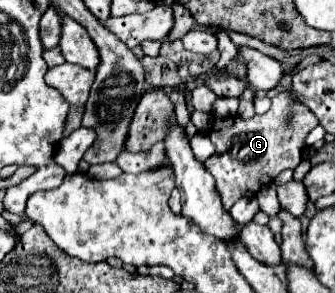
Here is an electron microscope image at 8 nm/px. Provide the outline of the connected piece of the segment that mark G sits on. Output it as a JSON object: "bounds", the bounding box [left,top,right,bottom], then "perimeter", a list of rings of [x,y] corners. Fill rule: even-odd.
{"bounds":[205,92,319,210],"perimeter":[[[281,92],[273,98],[273,106],[263,116],[255,116],[251,120],[243,120],[241,116],[213,120],[209,138],[215,144],[217,152],[205,162],[205,168],[213,174],[217,182],[217,192],[221,196],[225,210],[231,210],[231,206],[239,198],[255,196],[261,190],[261,186],[271,184],[287,168],[295,170],[301,162],[305,138],[319,122],[305,104],[297,104],[297,112],[291,120],[289,110],[293,110],[291,98],[289,94]]]}

